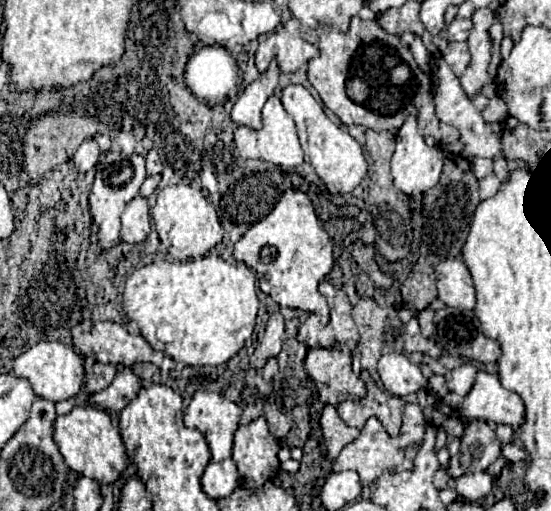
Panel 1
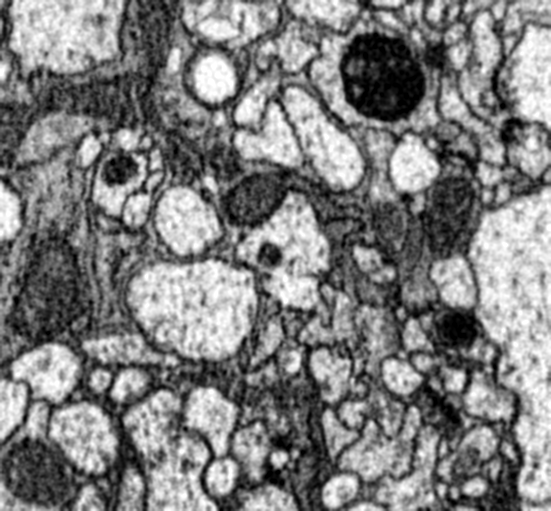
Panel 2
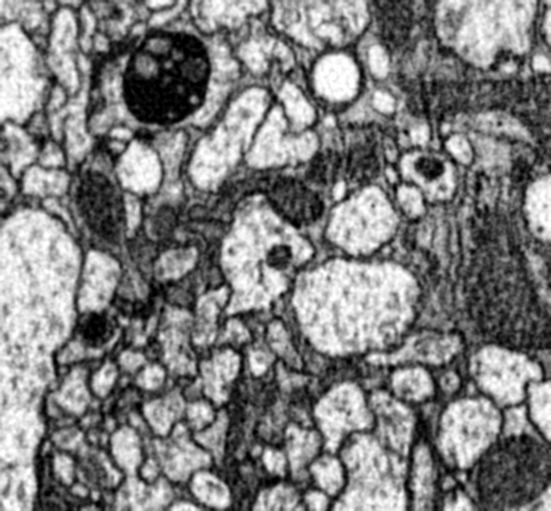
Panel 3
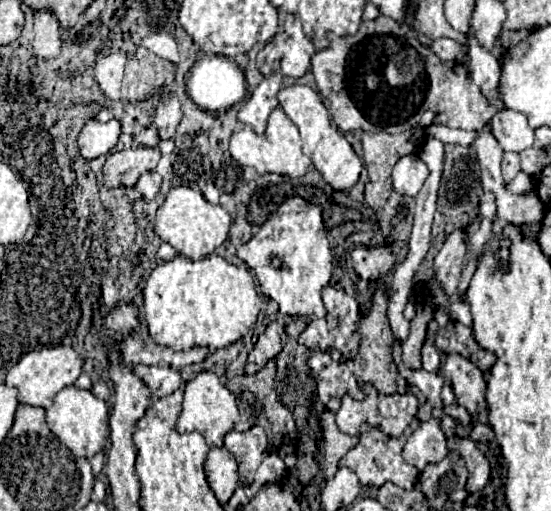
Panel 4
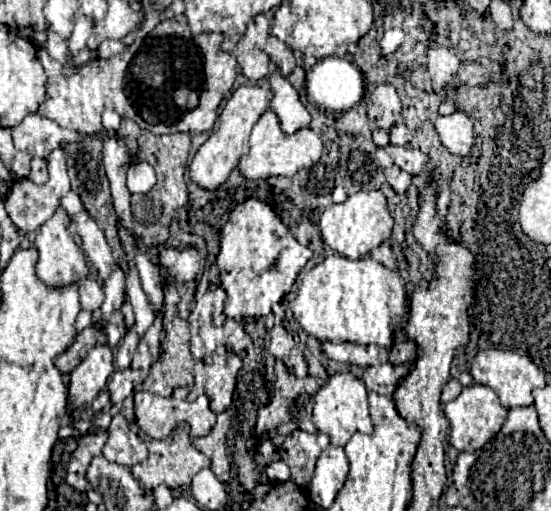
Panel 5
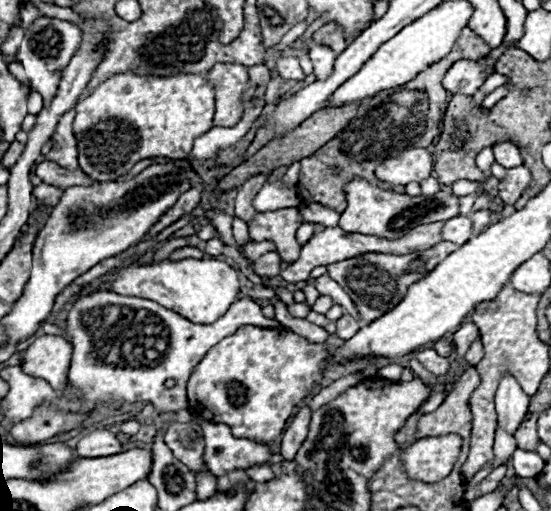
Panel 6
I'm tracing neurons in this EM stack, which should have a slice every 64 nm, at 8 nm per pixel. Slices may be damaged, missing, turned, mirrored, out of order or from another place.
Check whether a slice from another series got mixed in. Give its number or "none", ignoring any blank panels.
6

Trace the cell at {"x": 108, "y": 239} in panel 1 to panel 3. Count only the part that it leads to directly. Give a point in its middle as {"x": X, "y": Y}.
{"x": 433, "y": 172}

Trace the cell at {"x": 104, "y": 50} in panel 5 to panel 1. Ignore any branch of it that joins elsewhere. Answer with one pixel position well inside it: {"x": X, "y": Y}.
{"x": 457, "y": 31}

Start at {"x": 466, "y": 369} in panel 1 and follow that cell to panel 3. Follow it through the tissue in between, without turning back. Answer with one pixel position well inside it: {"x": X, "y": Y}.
{"x": 103, "y": 382}

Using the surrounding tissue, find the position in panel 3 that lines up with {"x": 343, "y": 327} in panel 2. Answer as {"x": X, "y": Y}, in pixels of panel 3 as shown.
{"x": 207, "y": 327}

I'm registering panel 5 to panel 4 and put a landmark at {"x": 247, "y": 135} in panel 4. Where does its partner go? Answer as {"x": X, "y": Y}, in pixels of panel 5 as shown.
{"x": 303, "y": 135}

